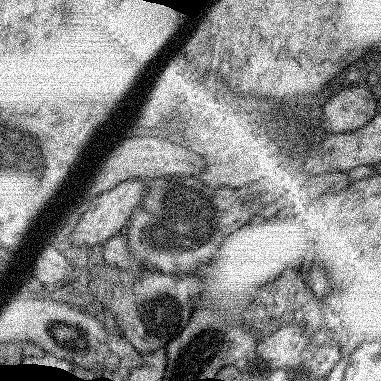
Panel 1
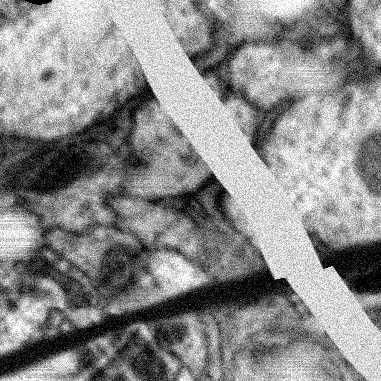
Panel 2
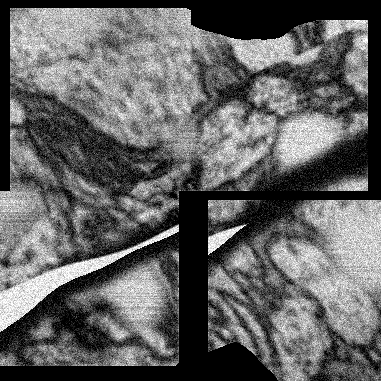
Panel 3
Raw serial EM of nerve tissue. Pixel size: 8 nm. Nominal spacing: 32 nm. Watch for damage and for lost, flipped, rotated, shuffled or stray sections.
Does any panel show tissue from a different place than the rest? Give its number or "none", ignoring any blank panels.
none

